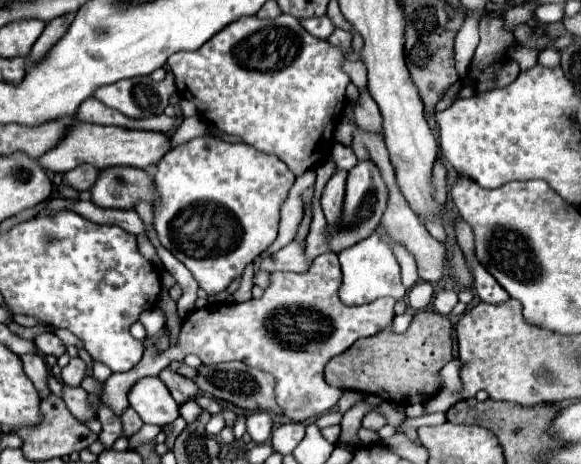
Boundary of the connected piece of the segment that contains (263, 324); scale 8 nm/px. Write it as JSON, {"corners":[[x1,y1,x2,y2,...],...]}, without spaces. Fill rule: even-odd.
{"corners":[[326,252,314,260,308,272,274,272,272,284,262,298,244,304,214,304,186,316,178,344,164,352,148,348,142,360,128,372,112,374,100,400,116,416,128,408,128,390,146,376,158,376,172,360,184,360,188,354,200,356,202,364,220,364,240,360,250,368,270,372,276,378,276,402,282,414,294,422,316,418,330,412,342,396,342,390,324,382,324,366,334,356,346,352,358,338,368,338,384,330,394,318,394,298,378,298,358,308,346,306,338,298,342,270,338,256]]}

